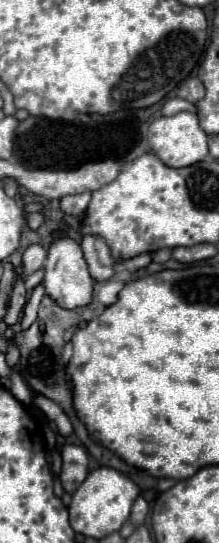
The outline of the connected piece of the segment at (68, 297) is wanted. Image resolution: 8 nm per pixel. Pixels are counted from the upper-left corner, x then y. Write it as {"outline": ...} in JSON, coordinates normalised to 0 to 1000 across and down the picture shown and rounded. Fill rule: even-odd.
{"outline":[[[265,436],[237,448],[219,473],[210,473],[210,488],[201,488],[201,532],[219,540],[219,547],[237,547],[256,554],[256,562],[274,562],[283,569],[347,569],[347,565],[393,565],[420,558],[420,514],[374,470],[374,459],[347,444],[329,444],[320,436]]]}

